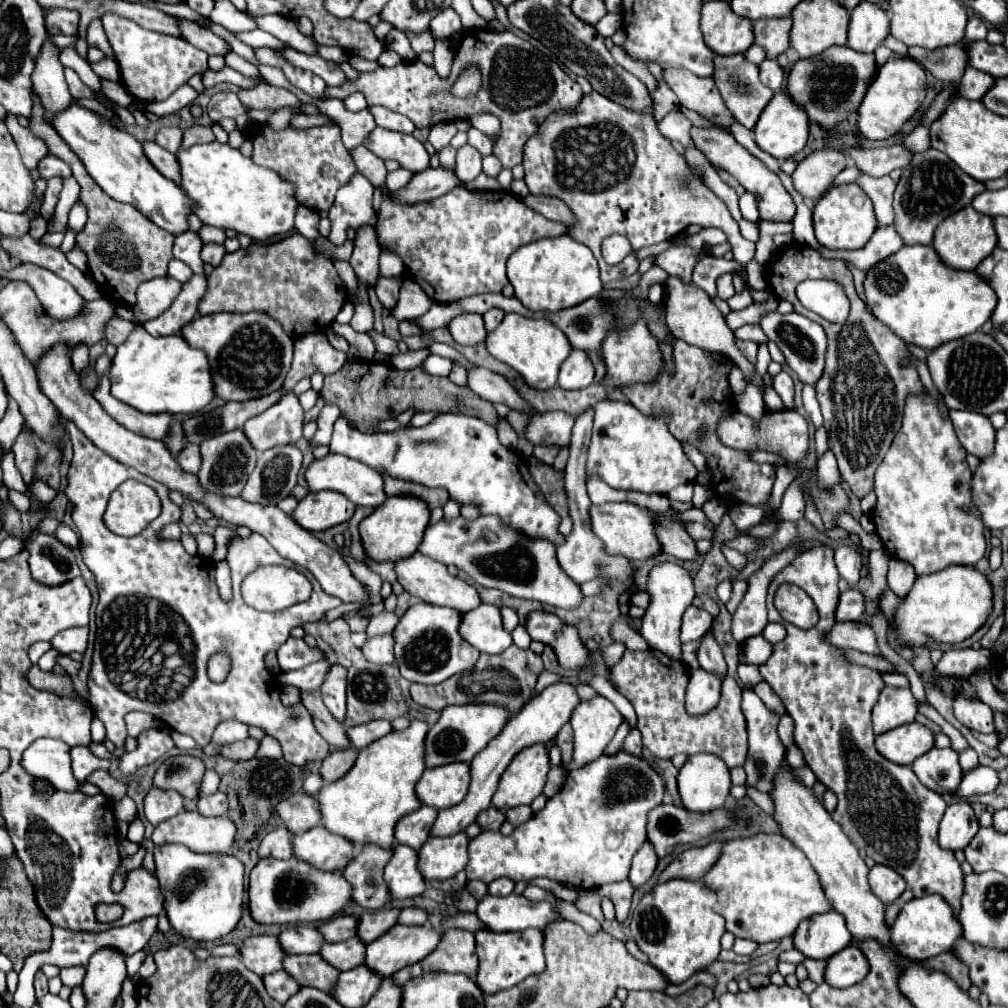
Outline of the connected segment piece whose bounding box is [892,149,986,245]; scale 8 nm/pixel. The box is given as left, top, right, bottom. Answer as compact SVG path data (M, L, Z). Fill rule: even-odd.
M928 149L912 157L910 165L902 171L898 187L894 191L894 227L904 245L930 245L936 227L952 213L970 205L970 201L986 187L972 177L966 177L954 161L936 149Z

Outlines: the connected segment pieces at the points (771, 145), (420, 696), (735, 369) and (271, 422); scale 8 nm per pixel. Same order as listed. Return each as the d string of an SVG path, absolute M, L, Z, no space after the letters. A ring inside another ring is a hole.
M778 91L772 101L766 105L762 111L756 129L754 129L754 139L760 149L770 153L776 159L790 159L798 151L804 149L806 139L808 139L808 115L802 109L802 105L794 103L792 97L786 91Z
M512 645L500 655L480 653L480 659L474 671L470 671L464 677L464 683L462 683L462 673L456 673L454 677L446 679L444 683L436 687L414 683L410 687L410 693L418 705L424 705L436 711L442 711L448 705L464 705L464 703L500 703L500 705L506 705L510 711L520 711L524 703L530 701L536 679L542 673L542 669L544 667L542 667L540 655L532 653L530 649L518 649L516 645Z
M732 363L732 369L730 369L730 375L728 375L728 381L730 381L730 387L734 389L734 393L742 393L746 383L744 383L744 373L740 371L740 367L736 363Z
M286 393L266 413L246 421L242 431L256 451L266 451L278 445L294 445L302 437L302 423L304 411L298 397Z

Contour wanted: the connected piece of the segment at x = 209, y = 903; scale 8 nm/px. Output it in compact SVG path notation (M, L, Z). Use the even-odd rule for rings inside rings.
M172 843L154 849L156 877L164 895L164 909L172 927L196 941L214 941L238 925L244 907L244 865L228 853L192 853L188 847ZM198 875L198 885L188 891L186 879Z

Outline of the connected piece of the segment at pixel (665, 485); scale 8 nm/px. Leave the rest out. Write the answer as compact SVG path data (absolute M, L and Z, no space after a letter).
M600 401L598 409L594 409L586 471L600 475L612 489L660 495L666 495L680 483L694 481L698 475L698 469L688 461L678 439L666 429L664 419L642 417L634 405L622 401Z

